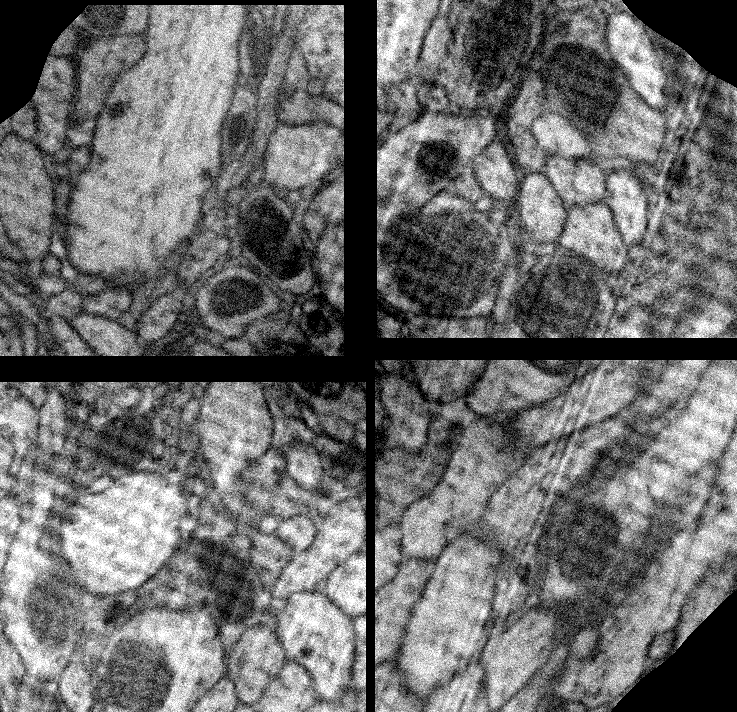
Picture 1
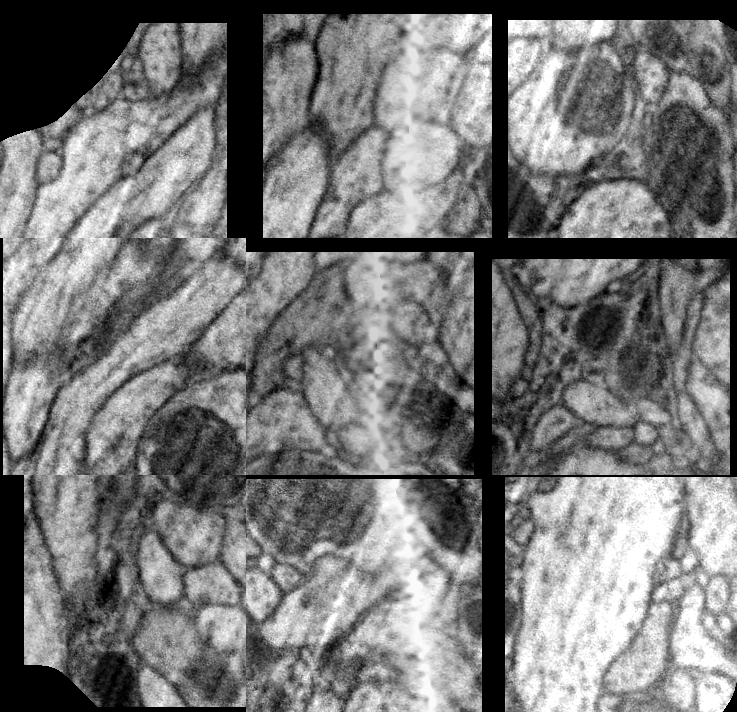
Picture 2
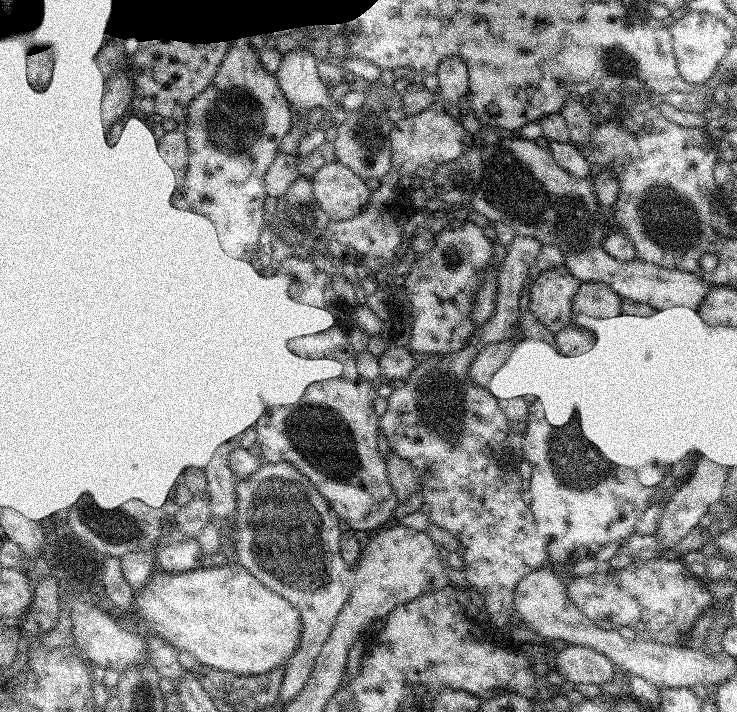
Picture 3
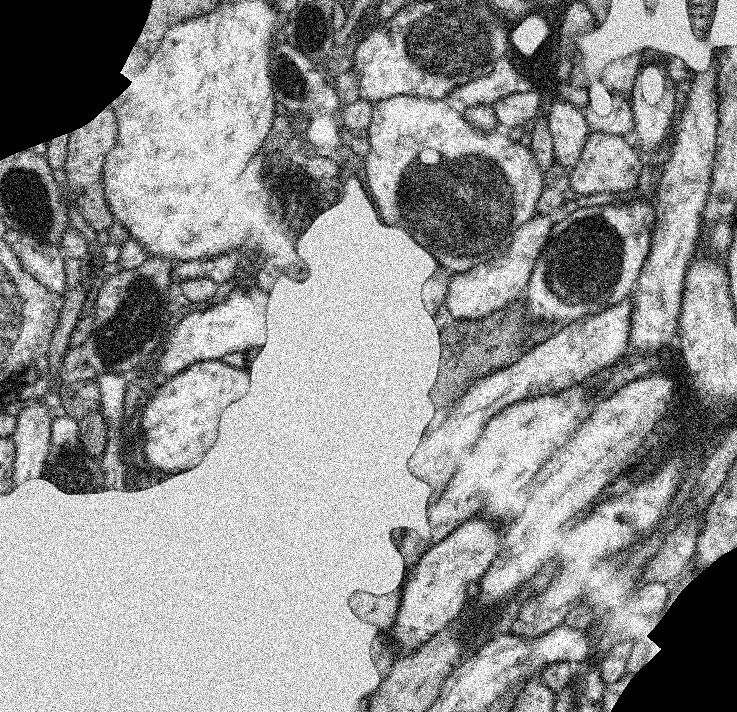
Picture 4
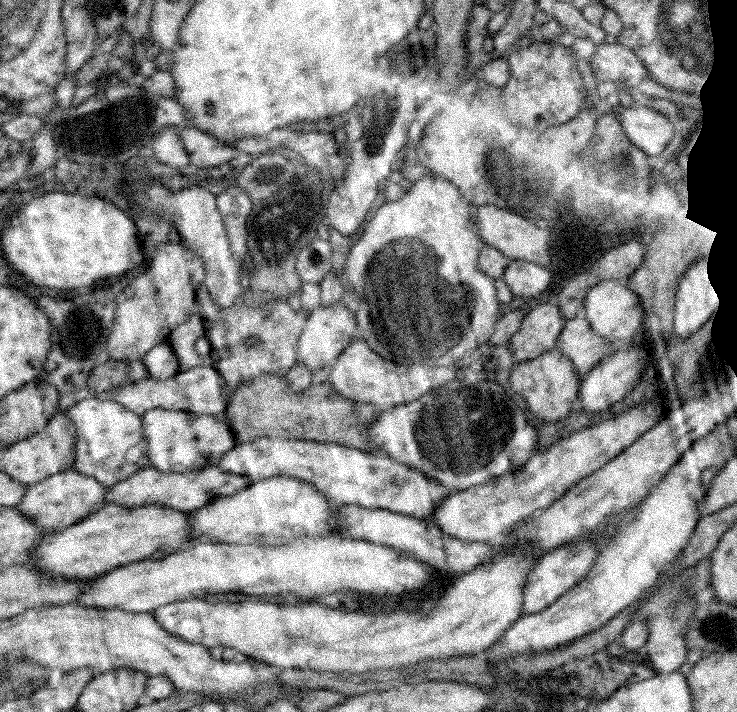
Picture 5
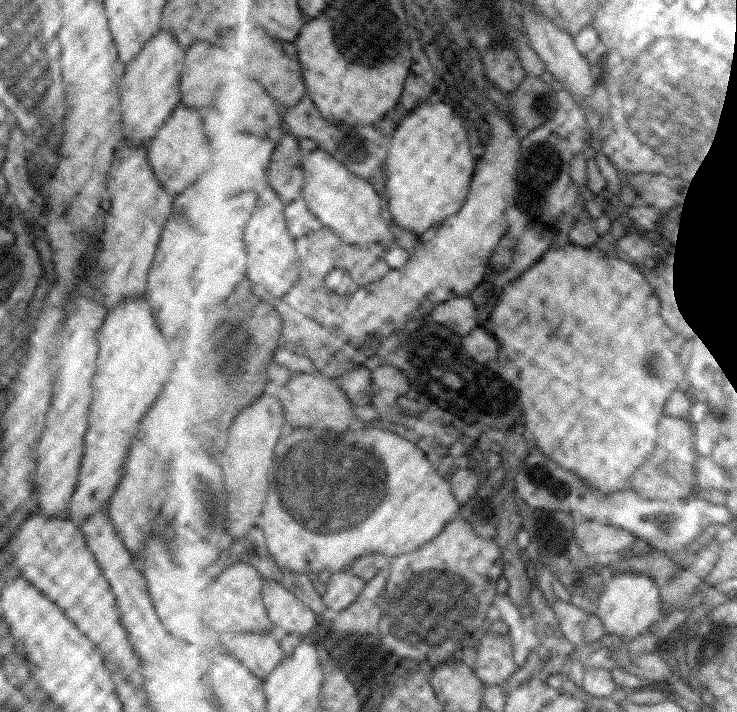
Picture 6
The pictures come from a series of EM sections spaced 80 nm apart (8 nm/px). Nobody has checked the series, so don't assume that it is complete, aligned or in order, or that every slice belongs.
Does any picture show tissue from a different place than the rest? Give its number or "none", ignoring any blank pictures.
3

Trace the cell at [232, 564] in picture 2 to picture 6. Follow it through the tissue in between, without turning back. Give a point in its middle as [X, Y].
[289, 616]

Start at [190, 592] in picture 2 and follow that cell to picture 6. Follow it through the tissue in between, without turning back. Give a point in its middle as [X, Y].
[259, 654]

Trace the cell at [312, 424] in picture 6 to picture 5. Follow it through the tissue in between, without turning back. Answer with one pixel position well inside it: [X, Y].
[329, 330]

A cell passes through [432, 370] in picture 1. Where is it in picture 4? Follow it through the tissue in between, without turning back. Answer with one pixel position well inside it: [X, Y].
[480, 292]

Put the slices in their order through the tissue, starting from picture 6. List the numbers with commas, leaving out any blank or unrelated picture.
6, 4, 5, 2, 1

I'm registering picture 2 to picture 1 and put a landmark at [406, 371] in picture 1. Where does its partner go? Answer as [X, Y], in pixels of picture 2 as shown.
[326, 413]

